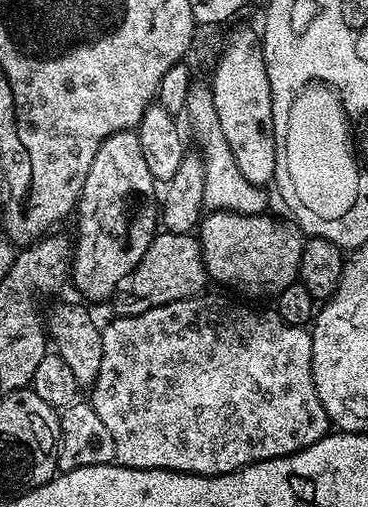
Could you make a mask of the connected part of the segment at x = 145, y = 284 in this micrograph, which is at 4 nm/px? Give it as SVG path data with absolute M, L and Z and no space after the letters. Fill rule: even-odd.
M164 230L152 239L145 257L133 270L119 282L119 287L109 302L99 301L90 308L93 325L100 329L107 326L113 318L111 307L116 316L140 315L154 307L169 305L173 301L188 299L194 295L204 294L203 287L209 283L205 261L202 259L200 242L194 234L183 234ZM111 306L111 307L110 307Z

